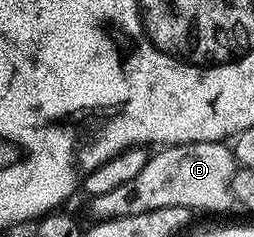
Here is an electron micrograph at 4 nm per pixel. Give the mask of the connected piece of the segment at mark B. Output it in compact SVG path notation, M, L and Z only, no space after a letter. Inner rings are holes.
M185 142L183 146L166 146L159 154L151 153L138 175L120 185L112 192L96 195L89 199L90 210L100 218L123 218L124 216L140 216L144 212L152 212L160 208L187 206L192 212L198 210L226 210L235 205L234 194L230 185L234 179L236 163L234 151L226 142Z

